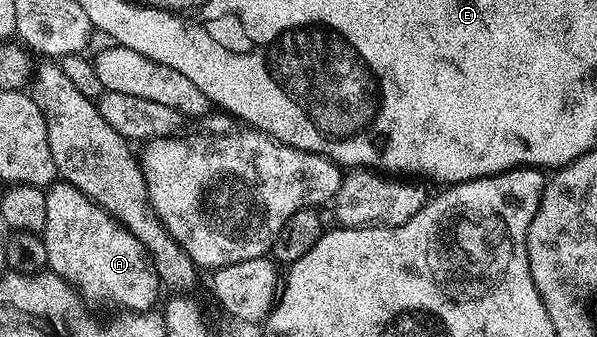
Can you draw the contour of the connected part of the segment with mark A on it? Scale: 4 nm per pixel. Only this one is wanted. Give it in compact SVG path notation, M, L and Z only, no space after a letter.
M55 182L46 189L46 194L45 226L41 239L47 251L47 268L75 285L84 297L112 300L113 303L120 304L120 309L129 312L152 311L159 300L161 285L151 255L147 253L143 243L120 220L115 220L100 204L81 194L81 190L77 190L72 184Z

